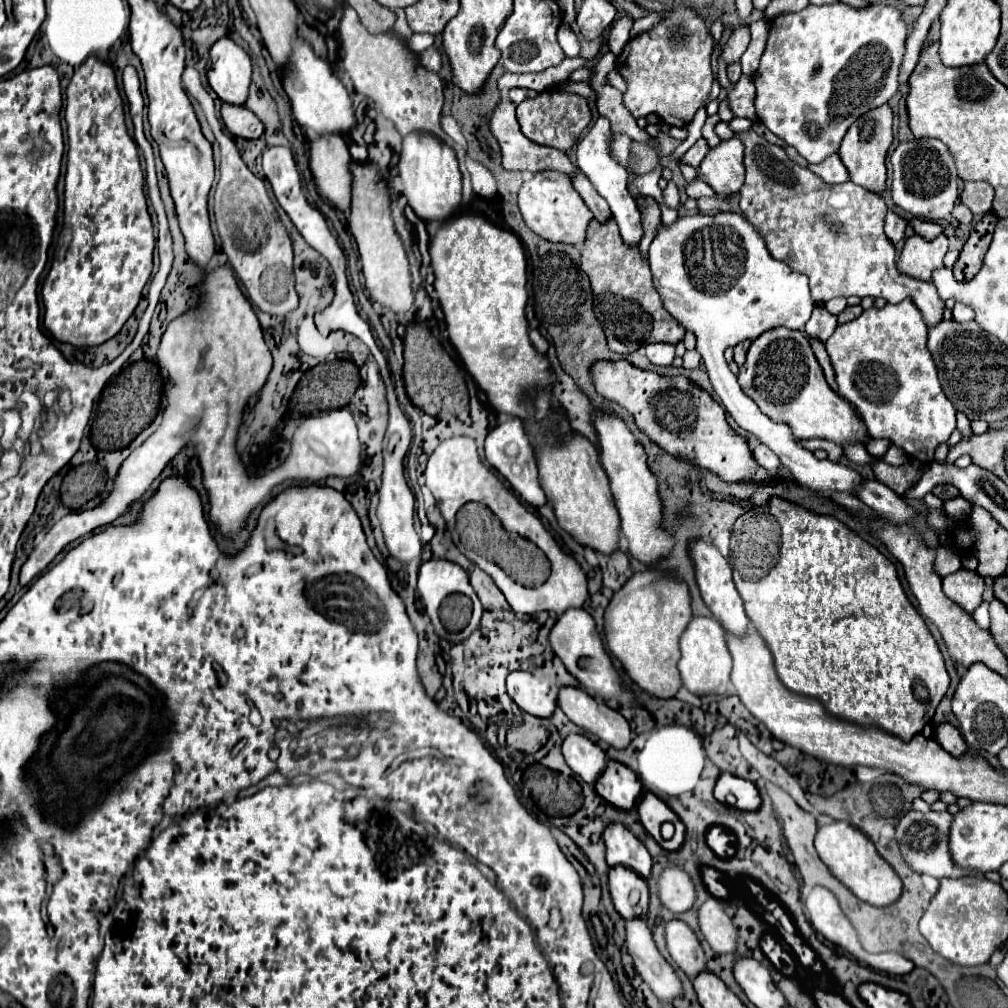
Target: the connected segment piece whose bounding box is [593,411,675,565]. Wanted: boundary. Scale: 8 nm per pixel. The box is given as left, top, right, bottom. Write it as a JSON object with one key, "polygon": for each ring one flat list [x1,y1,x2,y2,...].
{"polygon":[[597,411,593,423,599,433,601,465,611,483,611,493,613,493,617,511,621,515,621,531,629,543,629,553,635,559,649,565,649,563,657,561,659,557,665,557,675,543,673,535,663,531,659,525,661,501,659,501,659,493,657,493,657,479,647,467,645,449,637,443,637,439,629,431,629,427,623,423,623,419]]}

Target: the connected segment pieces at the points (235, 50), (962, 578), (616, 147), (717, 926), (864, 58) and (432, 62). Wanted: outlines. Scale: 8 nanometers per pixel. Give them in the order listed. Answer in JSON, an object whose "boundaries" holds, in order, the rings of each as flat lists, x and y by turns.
{"boundaries":[[[221,37,209,51,207,79,225,103,243,105,251,81,251,57,229,37]],[[959,569,957,573,943,579,943,593,963,611,973,615,973,611,983,601,983,577,977,571]],[[615,135,613,137,613,155,617,157,619,163,623,163,623,167,627,167,629,163,629,147,631,147,631,139,629,137,621,137,621,135]],[[709,897,699,907,697,917,699,917,701,933,715,953,737,951,737,945,733,945,733,941,737,941,737,931,733,929,729,915,723,911,721,903,715,897]],[[845,3,807,5,797,13,783,13,769,19,767,47,753,75,759,121,787,145,795,147,809,163,821,163,837,153,847,129,863,113,887,103,895,95,899,89,897,73,905,53,905,39,907,25,901,13,885,5,871,5,867,9,855,9]],[[429,47,425,49,421,55,421,65,427,69,427,71,433,71,433,73,439,73,441,71,441,53,435,49,435,47]]]}

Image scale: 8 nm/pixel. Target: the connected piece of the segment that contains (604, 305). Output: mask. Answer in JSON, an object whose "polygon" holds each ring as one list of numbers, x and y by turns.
{"polygon":[[591,219,579,263,581,271,591,281,591,291,601,309,601,313,595,313,595,317,603,325,611,351,629,355,647,343,661,341,675,345,683,339,685,329,663,307,663,301,651,283,651,269,647,257,641,255,639,245,627,245,623,241,615,219]]}

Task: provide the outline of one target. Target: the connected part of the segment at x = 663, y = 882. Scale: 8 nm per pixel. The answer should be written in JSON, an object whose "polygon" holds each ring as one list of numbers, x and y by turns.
{"polygon":[[667,867,657,881,657,897,669,911,683,913,695,903,695,887,683,869]]}

